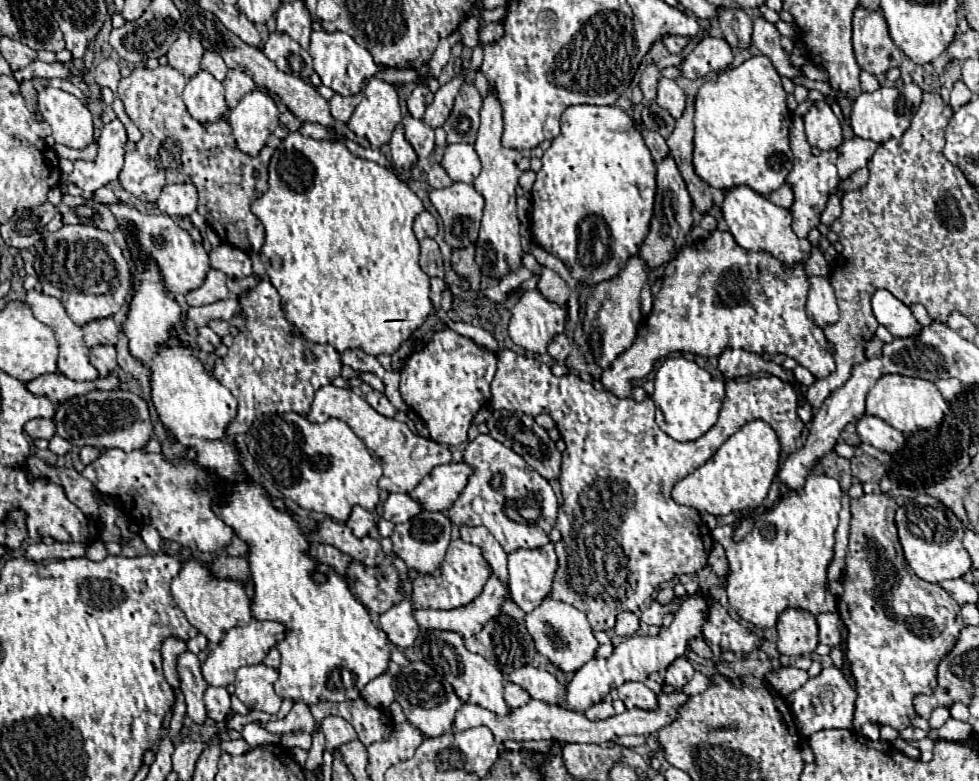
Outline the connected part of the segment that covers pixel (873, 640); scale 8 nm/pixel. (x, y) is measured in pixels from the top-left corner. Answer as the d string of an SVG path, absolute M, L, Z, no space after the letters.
M874 492L854 498L850 502L852 520L850 520L850 542L846 550L846 574L844 574L844 592L837 599L837 610L846 628L846 658L850 672L856 678L856 712L854 728L856 732L864 722L888 724L894 730L902 732L910 726L910 716L914 714L912 698L916 694L930 694L936 688L936 668L938 662L954 648L960 628L958 628L958 604L946 594L938 584L920 580L904 560L904 552L898 540L898 528L894 514L898 504L892 496Z

